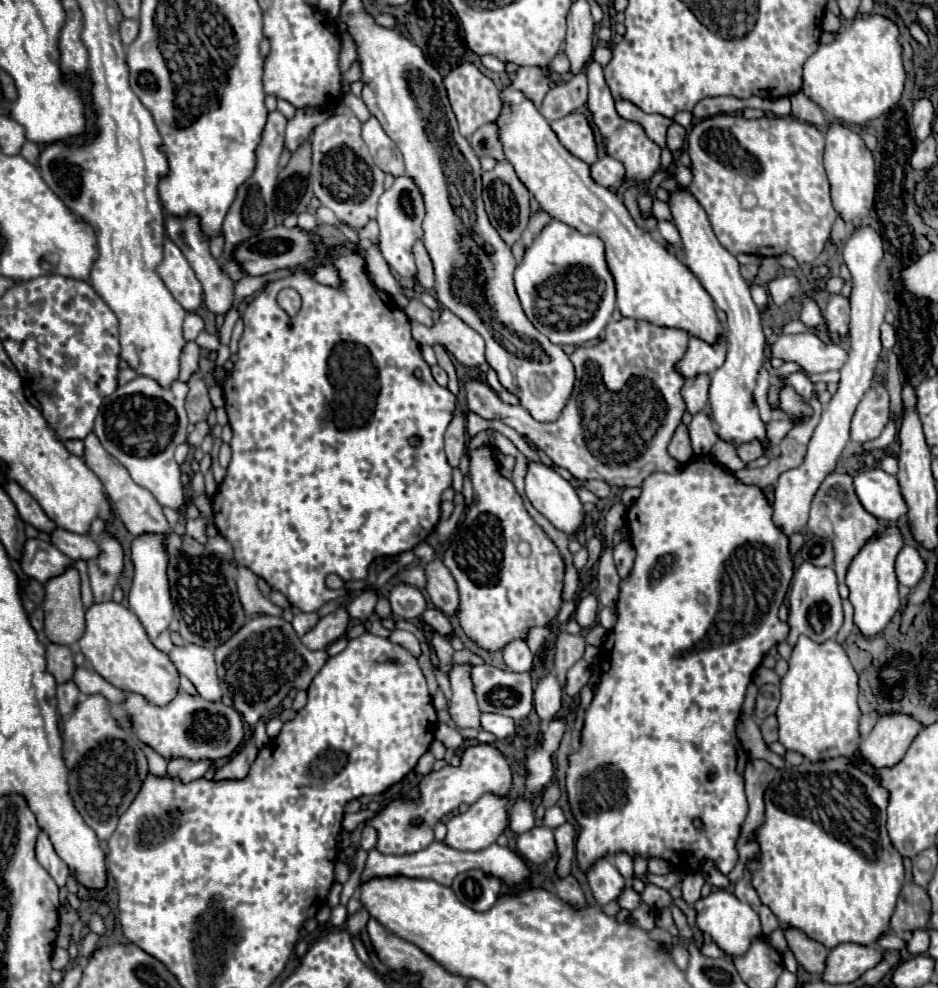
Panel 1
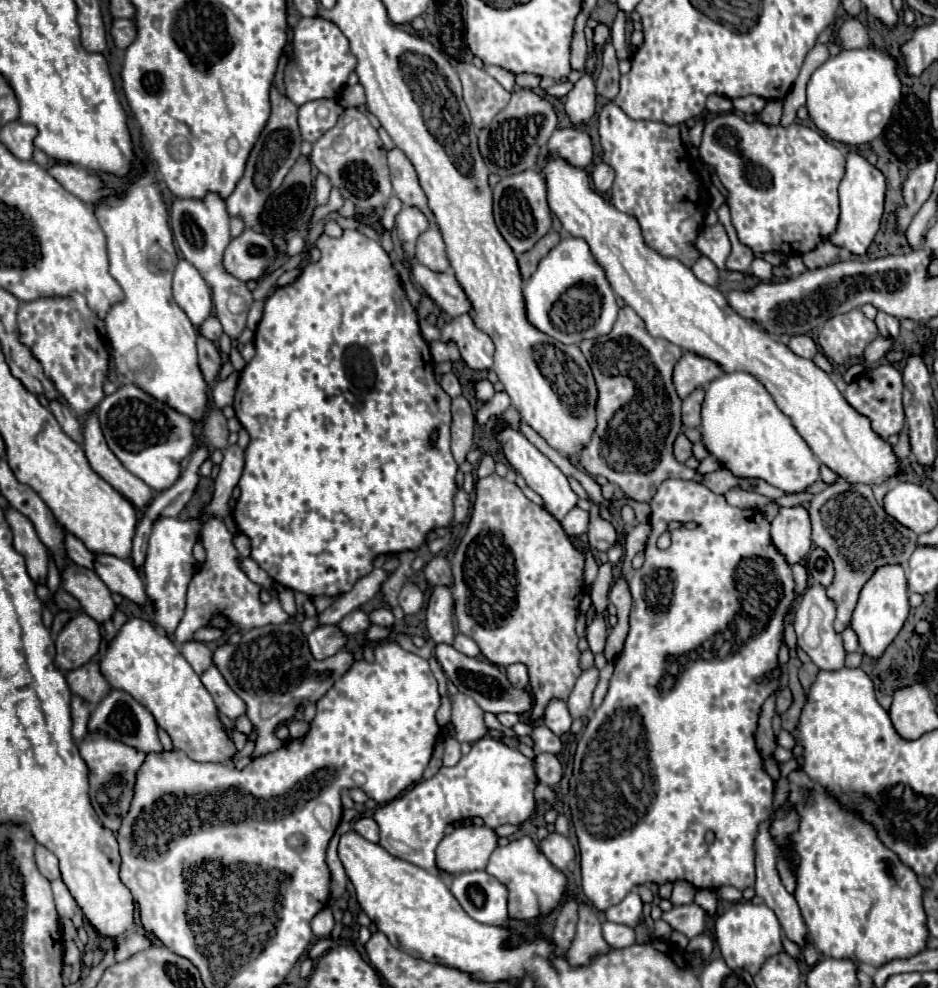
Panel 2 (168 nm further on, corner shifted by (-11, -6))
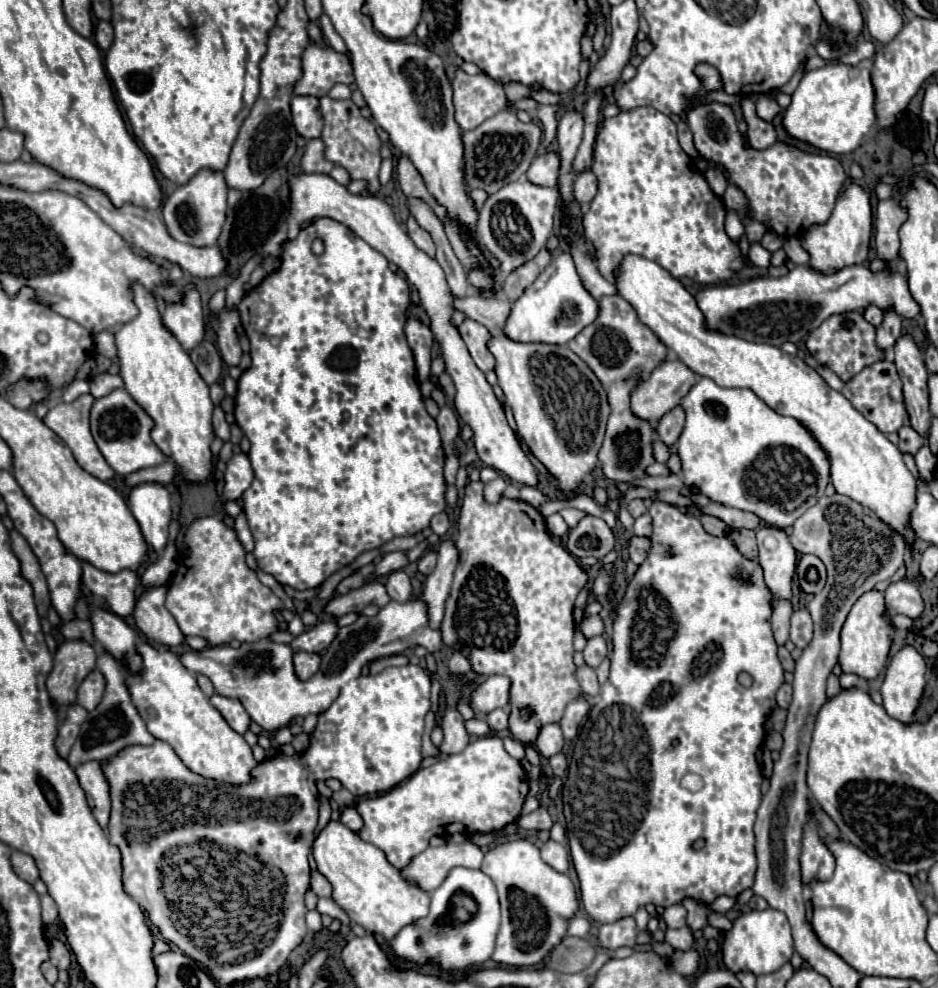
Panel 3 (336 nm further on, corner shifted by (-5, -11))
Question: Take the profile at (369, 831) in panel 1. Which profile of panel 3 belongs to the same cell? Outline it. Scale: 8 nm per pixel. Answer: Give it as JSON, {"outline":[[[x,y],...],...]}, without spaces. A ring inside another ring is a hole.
{"outline":[[[348,806],[348,808],[342,810],[342,814],[340,814],[340,822],[346,824],[346,826],[348,826],[350,830],[354,830],[354,832],[358,832],[358,830],[362,828],[362,818],[360,818],[360,814],[356,812],[354,806]]]}

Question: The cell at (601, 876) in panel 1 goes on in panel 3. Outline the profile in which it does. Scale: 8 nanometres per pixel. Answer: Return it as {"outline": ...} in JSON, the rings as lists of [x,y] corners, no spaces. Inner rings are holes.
{"outline":[[[624,918],[614,924],[602,924],[598,932],[598,946],[602,948],[622,948],[636,944],[636,922],[634,918]]]}

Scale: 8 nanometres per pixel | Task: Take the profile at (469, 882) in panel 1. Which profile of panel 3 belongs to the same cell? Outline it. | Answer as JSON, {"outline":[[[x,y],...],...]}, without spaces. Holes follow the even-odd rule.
{"outline":[[[458,866],[448,872],[446,880],[434,890],[434,896],[430,894],[428,916],[422,920],[414,920],[414,924],[408,924],[406,928],[402,928],[398,936],[394,936],[394,940],[388,942],[388,948],[394,954],[394,958],[404,962],[414,962],[414,964],[434,962],[446,972],[470,970],[490,960],[494,952],[494,940],[496,940],[498,928],[500,928],[500,904],[498,904],[494,882],[482,870],[470,870],[470,868]],[[458,890],[462,890],[464,894],[470,894],[476,900],[478,912],[470,918],[470,922],[448,926],[448,922],[444,920],[450,914],[450,906],[452,906],[450,902],[454,892]]]}

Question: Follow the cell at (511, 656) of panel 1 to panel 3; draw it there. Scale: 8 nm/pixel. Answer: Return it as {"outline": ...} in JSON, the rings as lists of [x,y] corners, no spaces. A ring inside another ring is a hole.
{"outline":[[[490,676],[484,682],[480,682],[472,692],[470,692],[470,708],[474,710],[474,718],[484,718],[496,708],[506,708],[510,702],[510,680],[506,676]]]}

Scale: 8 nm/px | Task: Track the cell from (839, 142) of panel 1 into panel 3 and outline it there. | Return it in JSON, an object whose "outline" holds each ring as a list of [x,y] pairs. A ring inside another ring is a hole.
{"outline":[[[850,184],[836,200],[832,216],[824,224],[812,224],[802,236],[802,248],[810,254],[810,266],[816,272],[830,274],[838,272],[846,266],[862,264],[868,258],[870,250],[870,236],[872,236],[872,208],[868,194],[858,186]]]}

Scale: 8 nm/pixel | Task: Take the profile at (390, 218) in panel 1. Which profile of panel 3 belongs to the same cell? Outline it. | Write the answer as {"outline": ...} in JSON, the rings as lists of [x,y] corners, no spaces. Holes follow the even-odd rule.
{"outline":[[[466,296],[454,298],[456,310],[462,310],[468,318],[484,324],[490,332],[498,332],[504,328],[510,316],[510,302],[506,298],[486,298],[486,296]]]}

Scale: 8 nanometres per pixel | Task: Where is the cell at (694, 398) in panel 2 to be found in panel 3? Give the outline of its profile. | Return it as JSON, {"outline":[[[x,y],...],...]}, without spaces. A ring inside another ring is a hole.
{"outline":[[[676,406],[676,408],[672,408],[666,416],[660,418],[656,432],[658,432],[660,440],[662,440],[666,446],[672,446],[672,444],[678,440],[682,428],[684,428],[684,410],[682,410],[680,406]]]}

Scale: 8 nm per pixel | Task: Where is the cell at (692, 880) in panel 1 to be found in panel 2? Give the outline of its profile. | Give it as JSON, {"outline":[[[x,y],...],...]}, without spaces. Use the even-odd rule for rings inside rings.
{"outline":[[[688,903],[688,905],[672,907],[668,913],[662,913],[662,919],[666,923],[670,923],[672,929],[676,929],[676,931],[680,931],[692,939],[704,931],[706,913],[700,905]]]}

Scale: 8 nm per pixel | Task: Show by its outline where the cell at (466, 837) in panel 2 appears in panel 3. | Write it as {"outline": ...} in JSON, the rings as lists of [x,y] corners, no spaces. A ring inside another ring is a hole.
{"outline":[[[470,840],[462,844],[446,842],[436,848],[428,846],[424,852],[414,856],[414,860],[410,860],[410,864],[406,864],[406,868],[400,870],[400,874],[406,882],[430,894],[434,888],[442,884],[442,880],[454,866],[480,868],[482,858],[482,850]]]}

